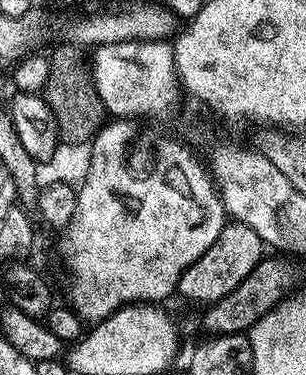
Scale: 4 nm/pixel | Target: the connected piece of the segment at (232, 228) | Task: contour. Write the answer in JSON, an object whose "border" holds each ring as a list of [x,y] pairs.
{"border":[[[227,222],[216,241],[212,241],[212,245],[204,249],[204,253],[195,263],[188,265],[188,269],[178,282],[177,294],[184,295],[196,303],[202,303],[201,305],[218,302],[232,289],[236,289],[263,258],[264,244],[256,229],[248,229],[248,225],[243,223]]]}

